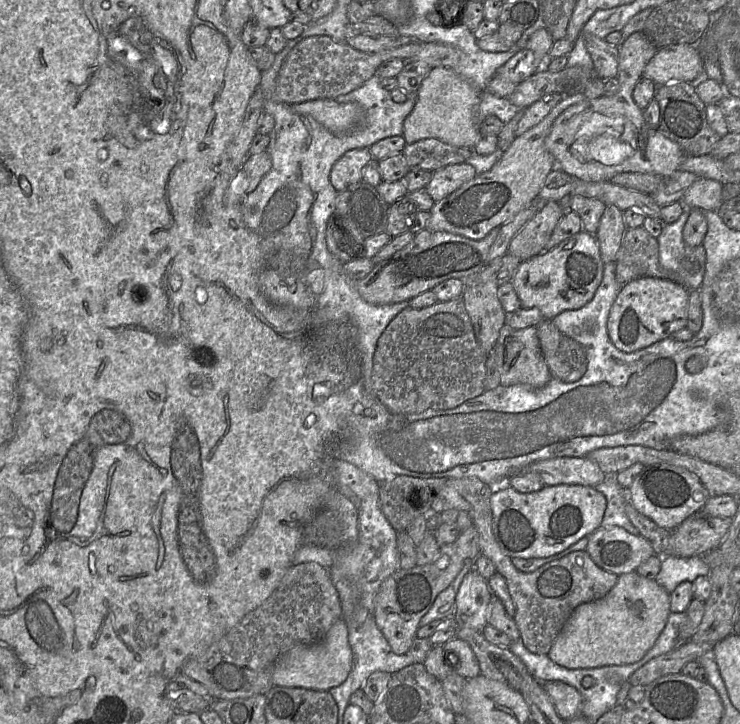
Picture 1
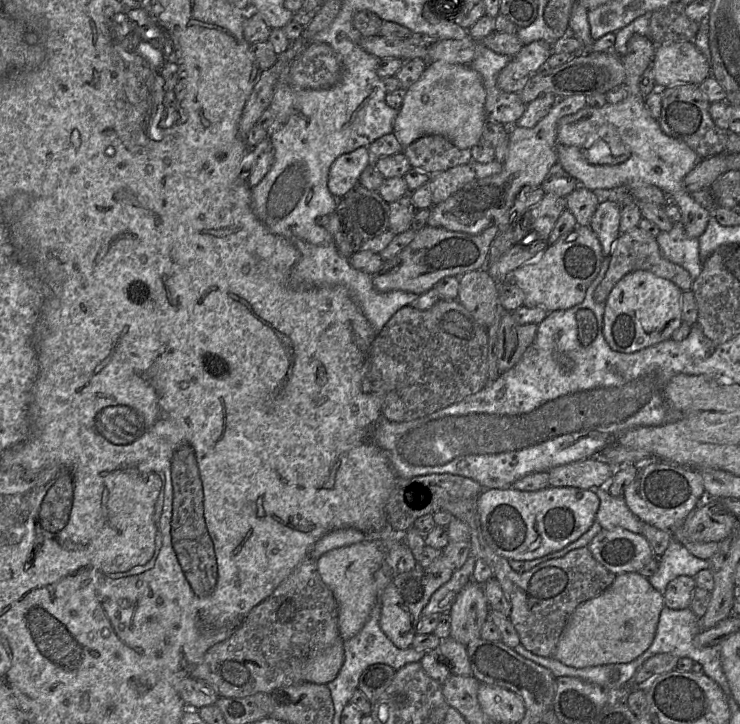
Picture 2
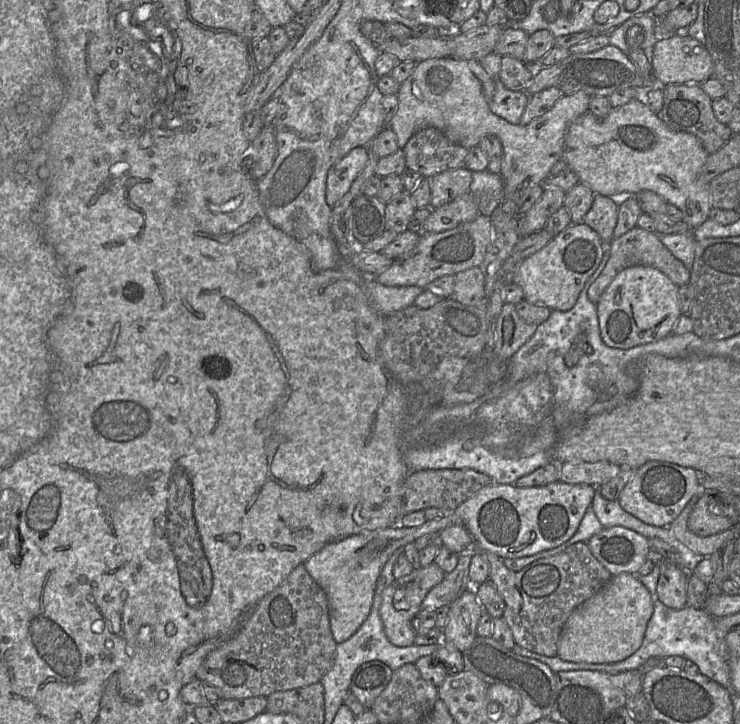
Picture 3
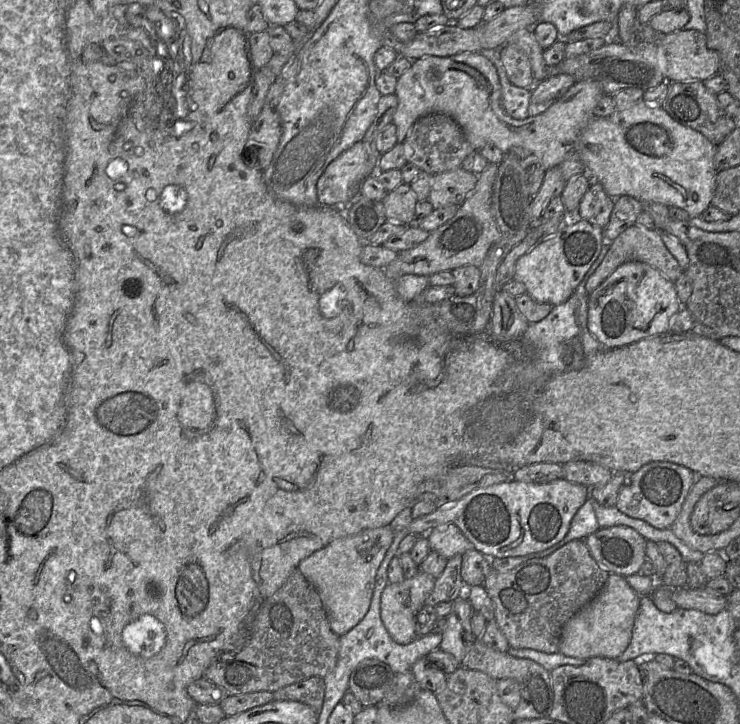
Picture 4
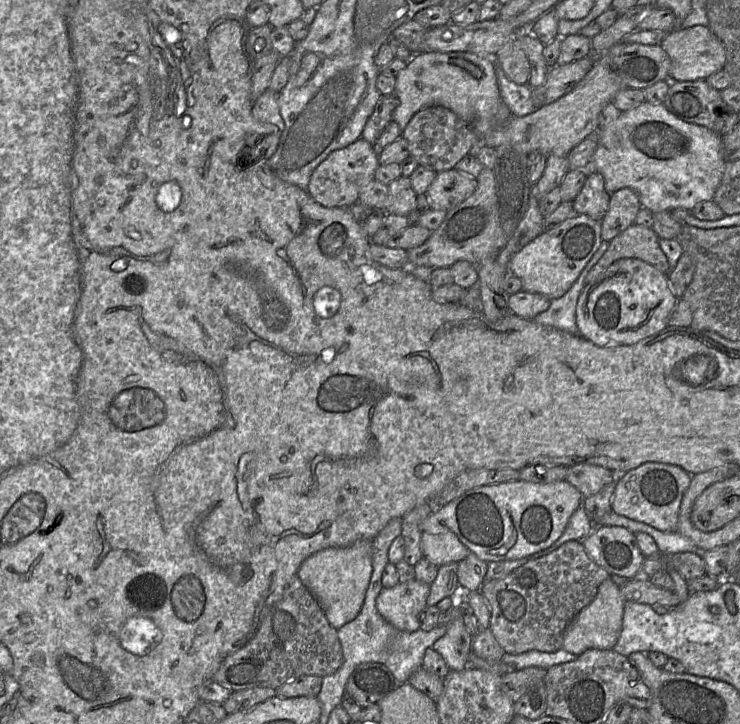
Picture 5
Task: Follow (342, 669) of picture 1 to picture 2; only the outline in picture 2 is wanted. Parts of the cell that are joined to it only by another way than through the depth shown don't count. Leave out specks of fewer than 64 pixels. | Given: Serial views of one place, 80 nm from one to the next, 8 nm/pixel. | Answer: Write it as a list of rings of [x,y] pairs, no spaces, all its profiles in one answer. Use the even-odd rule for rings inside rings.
[[[338,638],[331,647],[305,662],[294,662],[291,671],[294,683],[310,682],[327,685],[333,681],[344,663],[343,642],[344,640]]]

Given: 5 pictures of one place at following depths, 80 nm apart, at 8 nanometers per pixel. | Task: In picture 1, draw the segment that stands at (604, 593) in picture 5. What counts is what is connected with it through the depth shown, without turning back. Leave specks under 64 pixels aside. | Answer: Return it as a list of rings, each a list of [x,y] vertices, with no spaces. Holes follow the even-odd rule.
[[[636,571],[618,576],[615,586],[602,598],[579,605],[571,614],[548,656],[568,669],[597,668],[632,664],[641,660],[654,646],[663,631],[670,611],[670,593],[655,580],[640,576]]]

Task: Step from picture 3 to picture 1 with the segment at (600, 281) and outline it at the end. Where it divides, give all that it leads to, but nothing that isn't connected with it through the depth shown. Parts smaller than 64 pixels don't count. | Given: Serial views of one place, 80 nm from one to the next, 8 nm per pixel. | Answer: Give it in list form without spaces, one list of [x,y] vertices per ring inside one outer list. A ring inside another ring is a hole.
[[[643,227],[626,230],[614,263],[616,267],[616,280],[622,285],[642,277],[664,278],[679,283],[678,277],[674,273],[660,265],[658,241]]]

